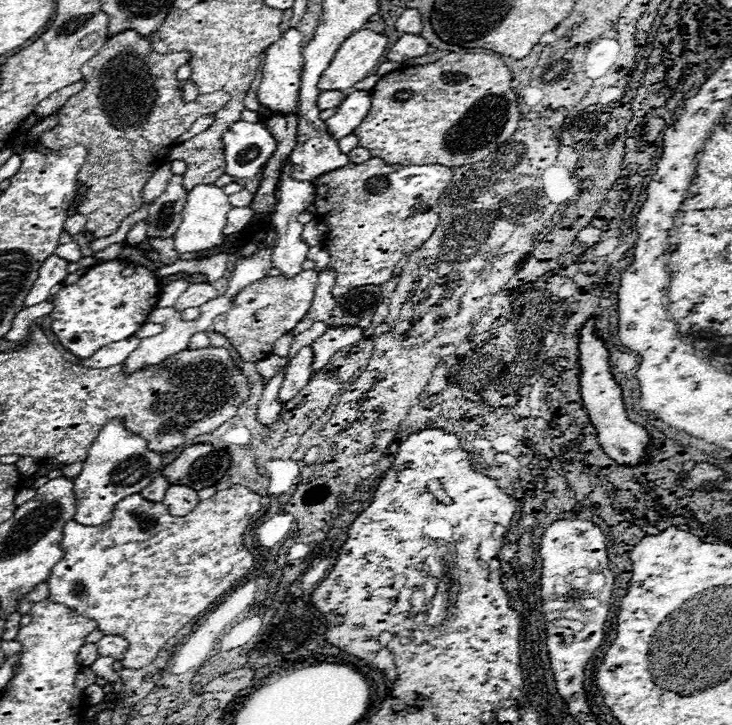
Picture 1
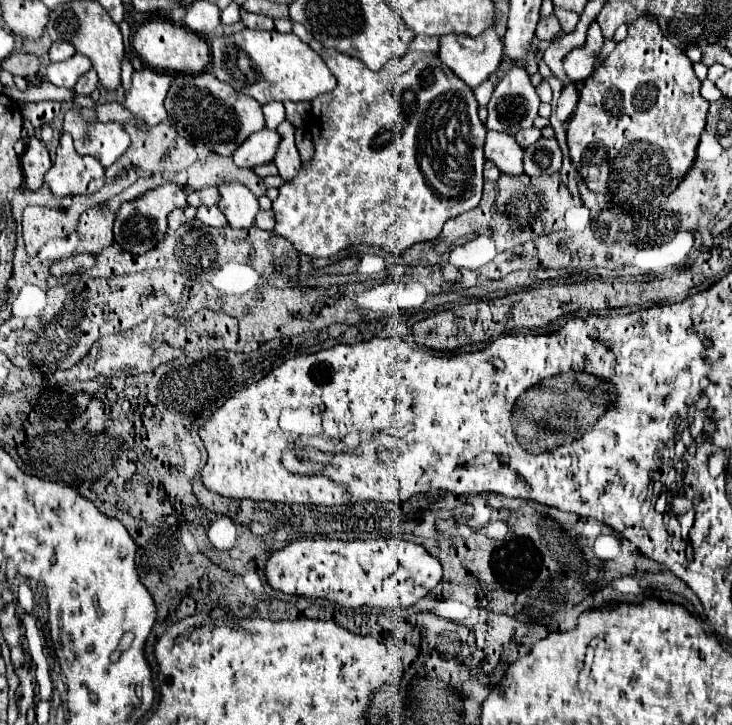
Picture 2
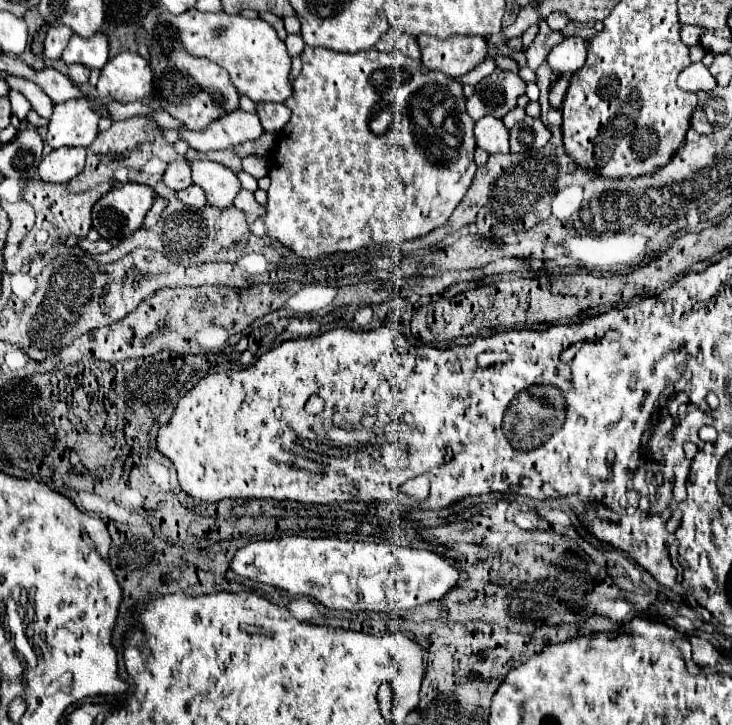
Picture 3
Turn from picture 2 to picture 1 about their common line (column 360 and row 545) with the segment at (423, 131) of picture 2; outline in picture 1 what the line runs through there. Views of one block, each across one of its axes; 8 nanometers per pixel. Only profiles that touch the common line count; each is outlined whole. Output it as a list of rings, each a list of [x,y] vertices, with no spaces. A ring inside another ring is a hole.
[[[240,484],[228,490],[218,490],[212,498],[202,500],[186,516],[170,516],[162,502],[150,502],[140,494],[130,494],[112,508],[112,518],[106,524],[84,526],[76,520],[64,524],[64,558],[48,576],[48,598],[68,606],[80,616],[96,620],[98,630],[104,634],[126,638],[128,648],[124,652],[122,666],[144,668],[184,624],[204,612],[248,574],[254,564],[254,556],[244,548],[242,536],[252,516],[256,516],[260,508],[262,496]]]

